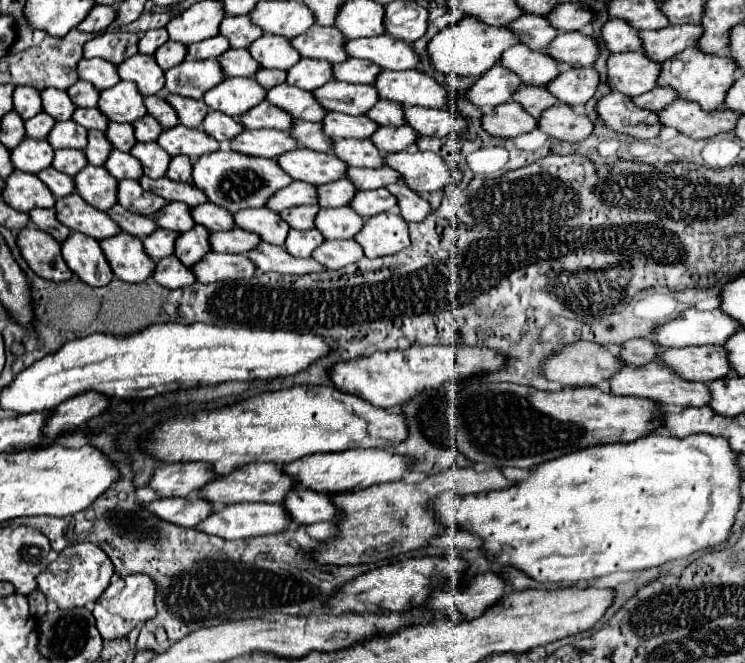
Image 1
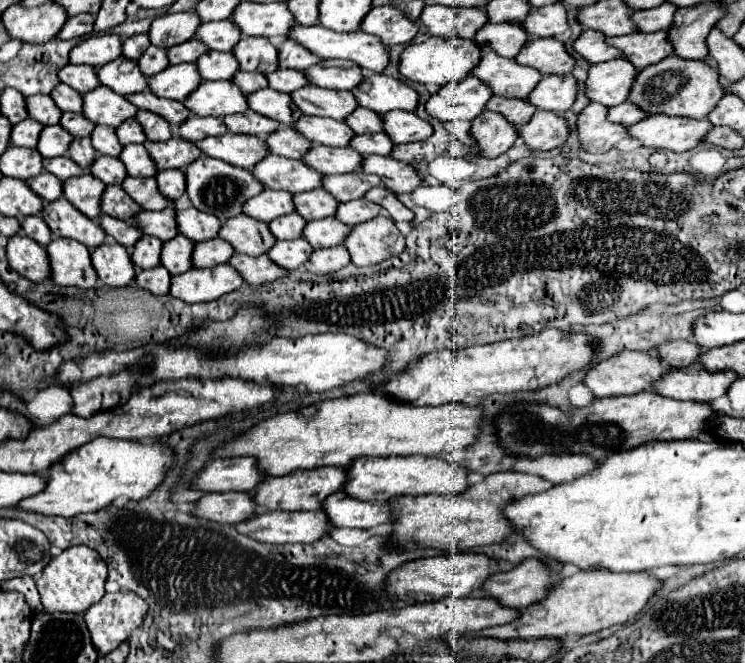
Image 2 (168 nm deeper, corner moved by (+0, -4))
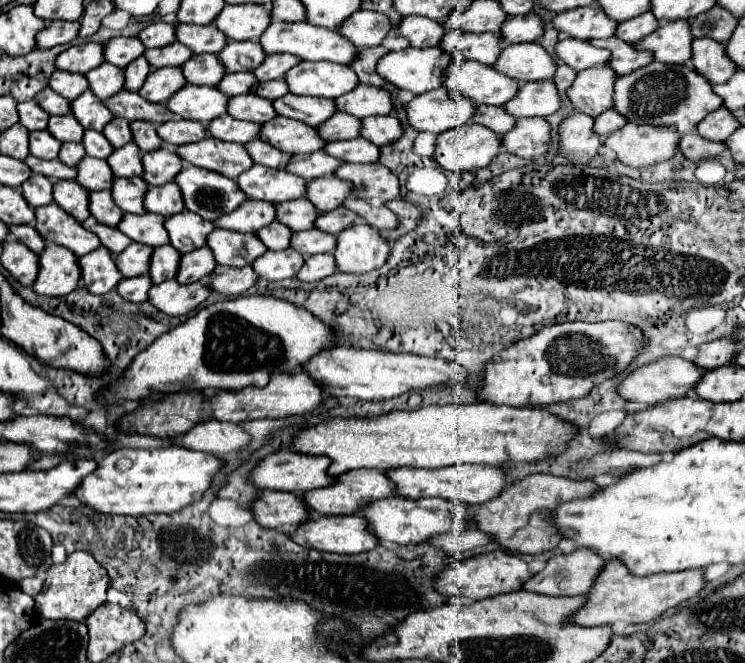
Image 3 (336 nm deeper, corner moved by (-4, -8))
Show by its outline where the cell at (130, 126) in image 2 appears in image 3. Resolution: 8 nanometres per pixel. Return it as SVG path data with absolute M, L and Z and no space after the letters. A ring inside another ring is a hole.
M120 117L112 119L106 129L104 129L104 135L108 137L108 141L112 143L114 149L126 145L128 141L132 141L132 131L130 131L130 121L124 121Z

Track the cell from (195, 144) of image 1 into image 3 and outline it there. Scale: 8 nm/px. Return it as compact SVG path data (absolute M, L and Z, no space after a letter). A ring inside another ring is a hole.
M166 149L144 153L142 165L144 165L144 175L142 177L148 185L170 183L182 171L180 157L176 157L174 151L166 151Z

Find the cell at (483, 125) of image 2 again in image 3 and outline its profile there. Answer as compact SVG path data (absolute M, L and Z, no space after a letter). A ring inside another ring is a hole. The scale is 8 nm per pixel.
M468 123L438 135L434 159L440 167L462 173L486 167L500 149L500 137L492 129Z

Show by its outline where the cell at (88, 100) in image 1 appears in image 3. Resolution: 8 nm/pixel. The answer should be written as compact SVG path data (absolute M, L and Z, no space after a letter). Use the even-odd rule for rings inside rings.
M50 87L44 89L42 93L38 93L36 101L38 101L38 105L40 105L42 109L46 109L50 115L68 115L68 113L72 113L72 111L70 111L70 101L64 99L64 97L60 97L60 95L58 95L56 91L52 91Z

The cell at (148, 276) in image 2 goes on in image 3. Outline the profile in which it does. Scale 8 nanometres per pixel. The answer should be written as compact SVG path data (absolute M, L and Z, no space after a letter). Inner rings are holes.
M138 275L132 279L122 279L116 289L126 301L142 303L142 301L148 301L150 287L152 287L152 281L148 281L148 275Z

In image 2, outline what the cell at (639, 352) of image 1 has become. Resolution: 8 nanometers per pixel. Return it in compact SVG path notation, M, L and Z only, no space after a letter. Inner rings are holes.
M672 341L656 347L656 355L664 357L664 361L668 361L668 365L676 369L696 363L700 353L702 353L702 347L694 341Z

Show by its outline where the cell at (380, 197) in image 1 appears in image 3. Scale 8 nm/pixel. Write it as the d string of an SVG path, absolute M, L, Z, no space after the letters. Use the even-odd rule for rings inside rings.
M338 207L334 211L328 211L328 213L322 213L318 219L316 219L316 227L320 231L326 231L326 233L340 233L344 229L348 229L348 225L352 225L356 219L356 213L352 213L350 209L344 209L344 207Z

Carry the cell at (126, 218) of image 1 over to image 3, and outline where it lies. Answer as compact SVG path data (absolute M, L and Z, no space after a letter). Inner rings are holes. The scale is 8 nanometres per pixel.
M88 217L82 225L84 225L88 231L96 233L96 235L100 237L102 245L104 245L106 249L110 249L114 255L118 255L120 251L124 251L124 249L132 243L132 239L130 239L130 237L124 237L124 233L120 233L116 227L102 225L102 223L98 223L94 217Z

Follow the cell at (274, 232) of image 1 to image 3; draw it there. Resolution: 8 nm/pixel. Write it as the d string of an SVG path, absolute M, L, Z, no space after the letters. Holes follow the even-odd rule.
M214 229L206 245L212 249L216 263L232 267L252 265L252 261L266 251L266 245L256 233L232 233L228 229Z

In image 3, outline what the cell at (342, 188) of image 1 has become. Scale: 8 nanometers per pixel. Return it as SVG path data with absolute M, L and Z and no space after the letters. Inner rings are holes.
M306 197L278 203L276 213L278 213L278 221L288 225L292 231L314 229L316 217L320 215L320 211Z

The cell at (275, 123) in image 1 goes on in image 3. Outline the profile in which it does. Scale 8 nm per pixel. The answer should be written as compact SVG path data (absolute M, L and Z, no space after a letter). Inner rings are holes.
M222 115L208 123L210 137L216 137L220 141L234 141L234 143L248 143L252 139L260 137L260 125L252 121L240 121L230 115Z

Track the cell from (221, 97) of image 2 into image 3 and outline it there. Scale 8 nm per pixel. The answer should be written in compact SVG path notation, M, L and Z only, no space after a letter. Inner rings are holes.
M186 85L170 97L166 107L182 119L208 123L228 111L228 95L220 93L218 87Z

